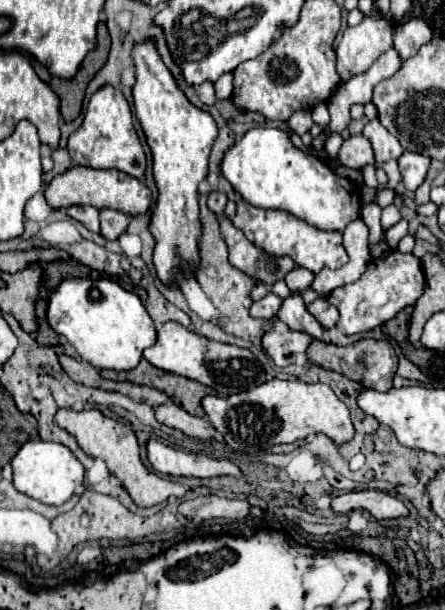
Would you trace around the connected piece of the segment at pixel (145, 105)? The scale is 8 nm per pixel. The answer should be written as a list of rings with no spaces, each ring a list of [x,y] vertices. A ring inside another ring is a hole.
[[[150,42],[134,46],[132,56],[136,64],[136,84],[132,88],[134,112],[152,150],[154,180],[158,186],[158,202],[150,220],[150,232],[156,240],[154,266],[162,284],[176,286],[176,268],[180,268],[180,264],[192,274],[200,268],[198,240],[202,236],[202,222],[198,210],[198,184],[208,174],[208,156],[218,130],[208,112],[188,102]]]

